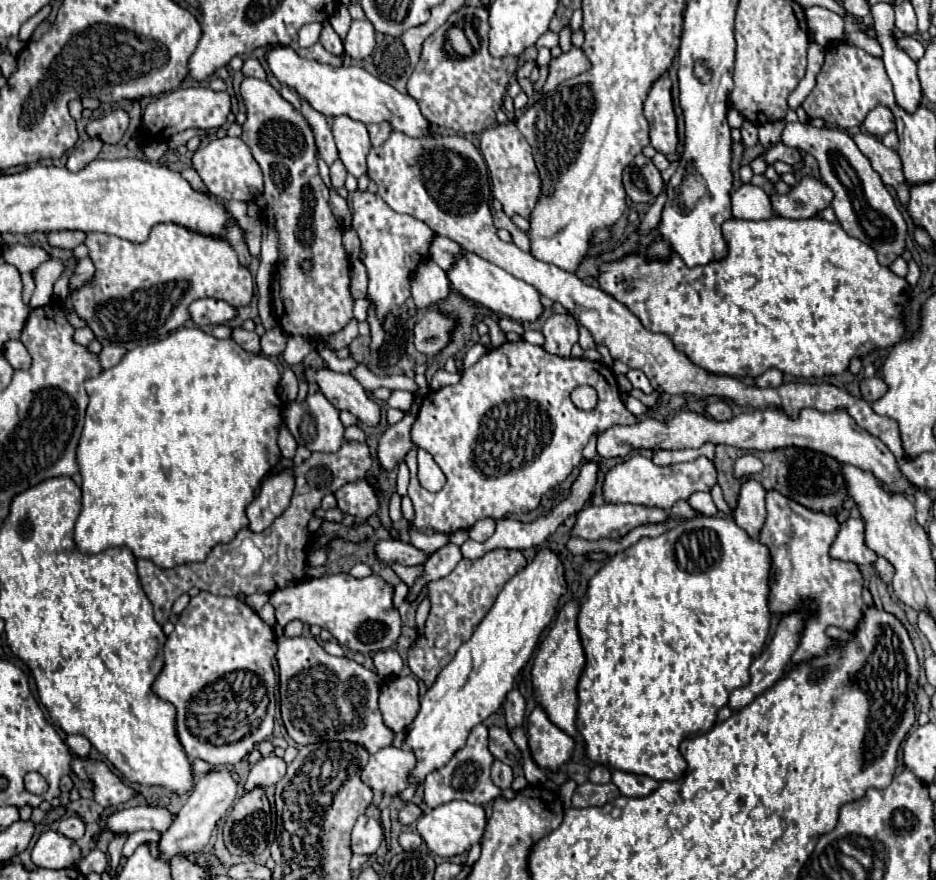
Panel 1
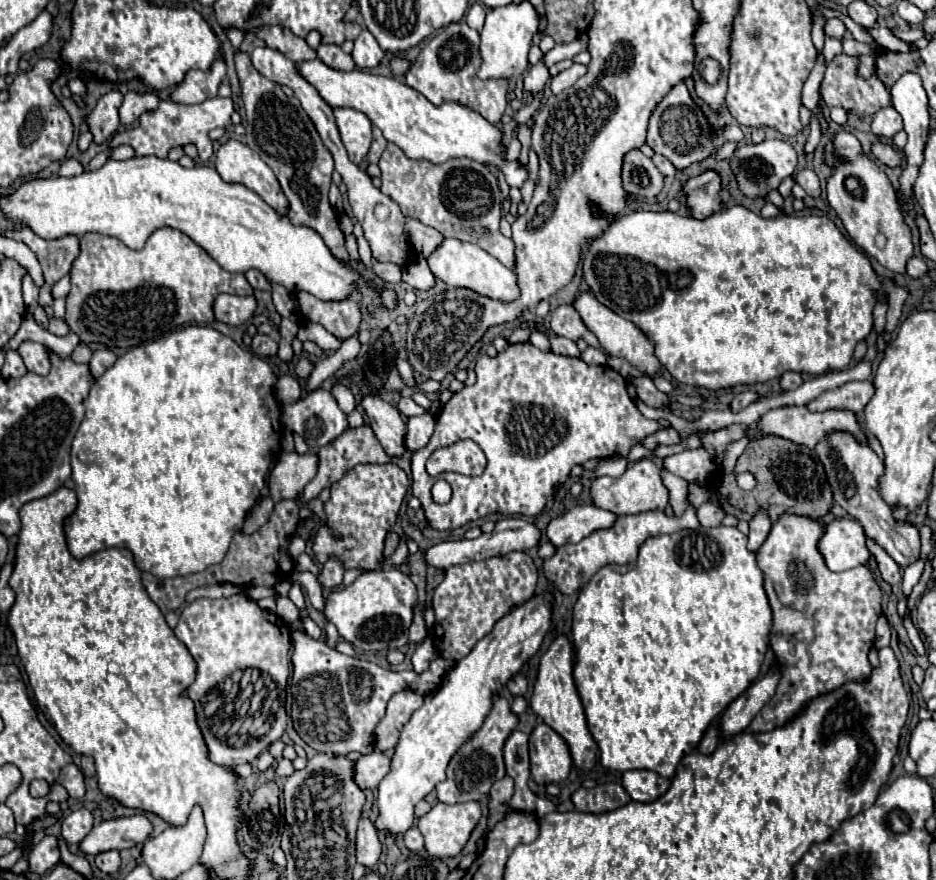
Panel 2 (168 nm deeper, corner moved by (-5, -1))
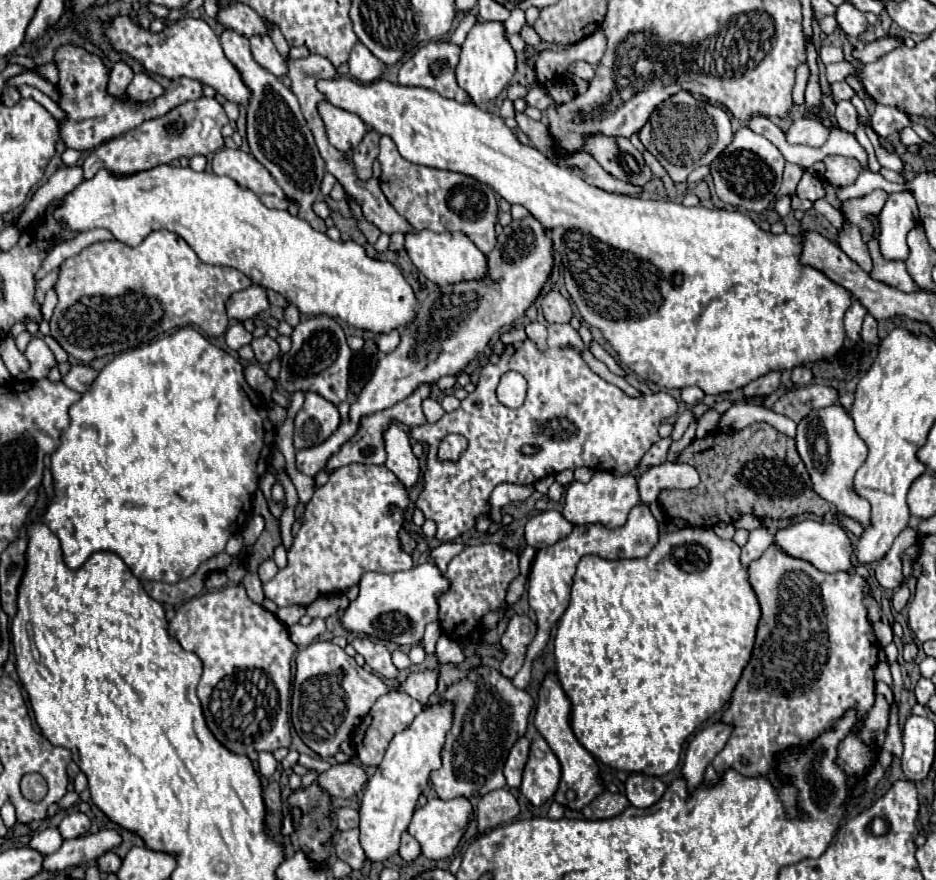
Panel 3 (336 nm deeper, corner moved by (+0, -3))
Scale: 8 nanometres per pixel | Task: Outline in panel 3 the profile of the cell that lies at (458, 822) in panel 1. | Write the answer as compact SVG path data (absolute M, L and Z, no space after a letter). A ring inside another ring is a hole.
M433 797L413 813L413 819L411 819L407 831L409 831L409 835L413 835L417 839L417 843L421 845L421 851L427 859L445 859L445 857L453 855L459 839L463 837L465 827L469 823L469 815L471 815L471 803L465 797L455 797L449 801Z

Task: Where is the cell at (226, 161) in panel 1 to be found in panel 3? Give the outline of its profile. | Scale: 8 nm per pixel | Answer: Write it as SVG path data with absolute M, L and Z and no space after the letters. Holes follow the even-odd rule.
M221 149L213 157L213 173L227 175L241 187L259 195L263 205L273 209L287 209L289 199L275 183L271 173L249 153L241 149Z

